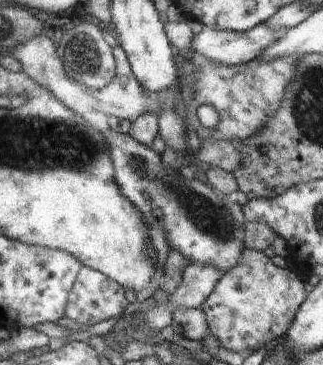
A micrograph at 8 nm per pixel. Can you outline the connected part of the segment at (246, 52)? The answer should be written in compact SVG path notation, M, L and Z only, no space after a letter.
M260 24L253 27L252 30L242 33L212 29L204 26L200 33L194 34L191 49L196 51L196 53L200 53L200 55L204 55L210 61L216 61L216 63L224 65L238 65L259 58L270 45L274 45L284 35L284 32L282 29L280 31L272 31L265 24Z

